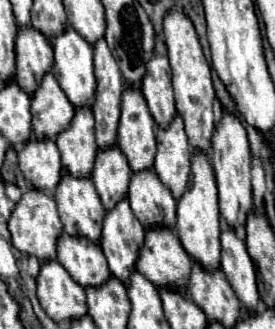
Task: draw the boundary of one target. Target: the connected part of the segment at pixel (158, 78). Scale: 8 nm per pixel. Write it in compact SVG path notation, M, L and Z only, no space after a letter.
M154 50L152 58L146 62L146 76L142 80L142 94L148 102L148 108L156 124L166 126L172 120L174 92L172 92L172 74L170 64L164 54Z

